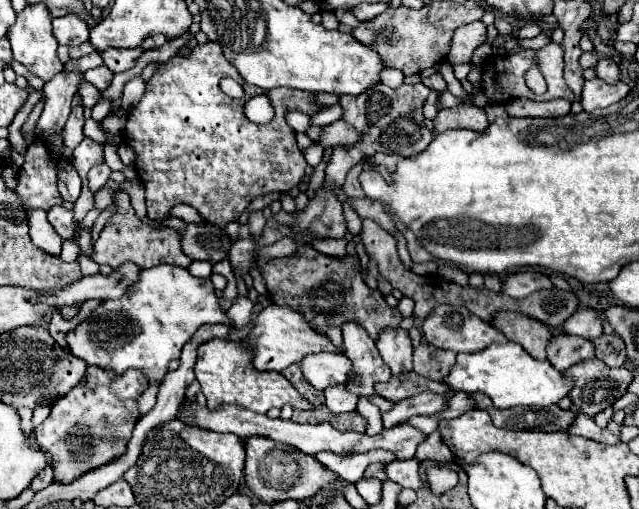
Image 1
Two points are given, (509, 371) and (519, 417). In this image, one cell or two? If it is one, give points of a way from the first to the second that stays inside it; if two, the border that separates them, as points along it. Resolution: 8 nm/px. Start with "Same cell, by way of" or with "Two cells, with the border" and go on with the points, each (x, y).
Two cells, with the border (467, 393), (484, 393), (492, 400), (494, 406), (499, 409), (516, 406), (548, 407), (549, 405), (558, 405)

